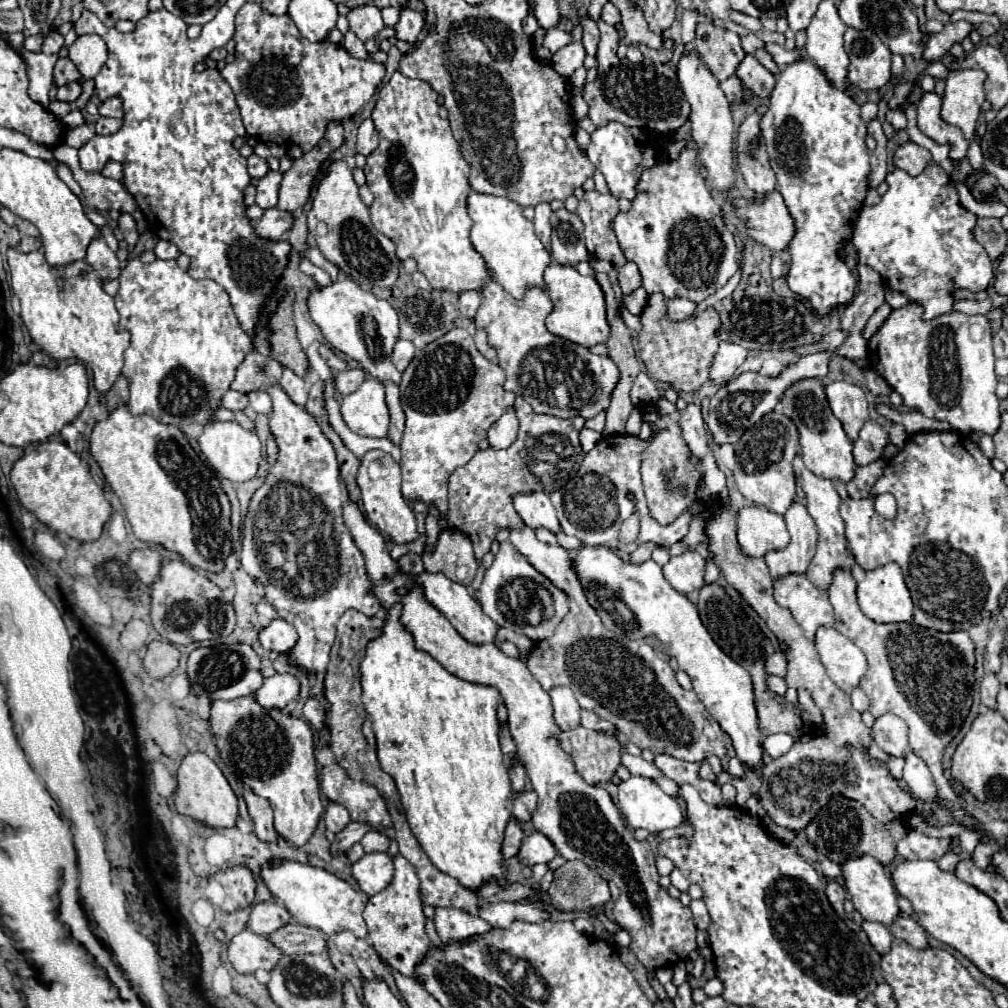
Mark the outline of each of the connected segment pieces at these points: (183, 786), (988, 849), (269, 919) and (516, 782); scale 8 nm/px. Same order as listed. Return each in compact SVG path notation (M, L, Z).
M189 753L177 771L177 795L175 809L199 823L209 827L235 827L239 819L239 799L235 791L229 787L223 771L209 759L205 753Z
M989 841L989 843L979 843L973 851L973 861L975 865L979 865L979 869L987 869L989 867L989 861L991 861L991 855L995 853L997 849L997 843L995 841Z
M273 899L253 905L247 927L257 935L271 935L275 929L281 929L287 923L291 923L291 913L287 913L287 909Z
M513 763L513 767L509 769L509 777L511 777L511 787L513 787L513 791L515 793L519 793L519 791L523 791L525 789L525 767L521 765L521 763Z

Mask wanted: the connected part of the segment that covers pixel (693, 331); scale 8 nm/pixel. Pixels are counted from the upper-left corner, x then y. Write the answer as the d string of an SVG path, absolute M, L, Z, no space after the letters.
M653 293L649 295L647 307L639 317L643 325L643 329L639 331L639 353L647 367L647 373L655 381L671 385L677 393L697 391L709 379L709 365L719 347L719 313L709 307L693 319L671 321L667 315L667 299L661 293Z

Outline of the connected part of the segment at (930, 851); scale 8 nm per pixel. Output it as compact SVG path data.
M909 831L905 835L905 839L901 839L897 843L897 853L903 857L903 859L933 859L933 861L939 861L945 853L951 851L951 841L955 837L947 837L947 839L935 839L935 837L929 837L925 833L919 833L919 831Z

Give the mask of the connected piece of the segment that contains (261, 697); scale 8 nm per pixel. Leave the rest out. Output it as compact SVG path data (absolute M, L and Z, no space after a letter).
M289 673L273 675L265 679L263 687L257 691L257 701L267 709L273 709L273 707L283 709L287 703L299 699L299 689L301 685L295 675L289 675Z

